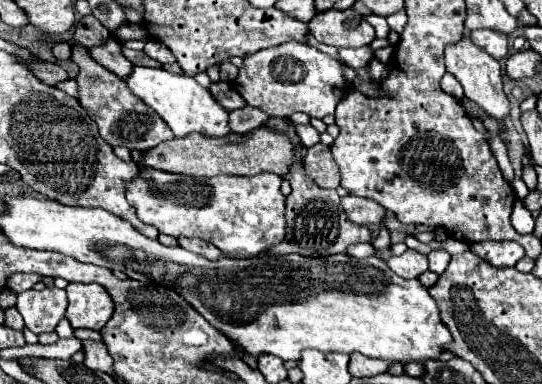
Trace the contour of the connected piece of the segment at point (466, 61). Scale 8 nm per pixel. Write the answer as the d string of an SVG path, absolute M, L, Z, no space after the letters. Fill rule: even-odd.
M465 34L463 40L445 48L445 66L447 66L447 72L451 72L461 82L465 96L499 124L499 134L505 134L503 120L509 114L509 98L503 92L499 62L495 58L491 58L487 52L483 52L481 48L475 48L469 42L469 36Z

